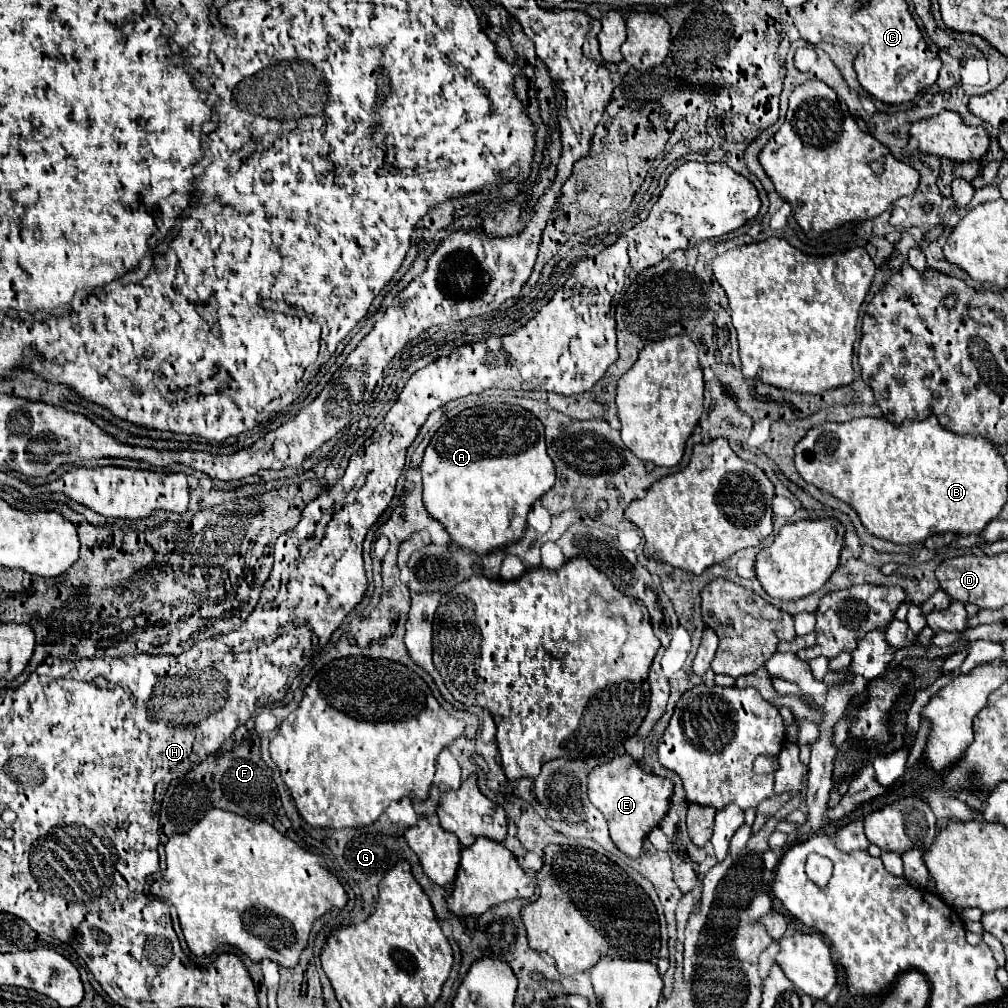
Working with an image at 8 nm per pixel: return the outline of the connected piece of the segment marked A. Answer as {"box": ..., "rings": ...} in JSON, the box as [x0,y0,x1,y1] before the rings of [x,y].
{"box":[421,404,555,554],"rings":[[[485,404],[485,406],[477,406],[477,408],[467,408],[467,410],[459,412],[457,416],[449,418],[443,426],[439,426],[437,434],[433,436],[431,444],[427,446],[423,462],[421,462],[421,474],[423,474],[423,504],[425,504],[427,512],[443,524],[443,528],[451,536],[451,542],[455,542],[459,548],[471,550],[475,554],[489,554],[495,548],[517,542],[523,536],[525,528],[527,528],[527,514],[529,514],[533,502],[539,500],[555,482],[555,466],[553,466],[553,460],[547,456],[547,450],[545,450],[543,424],[529,410],[525,410],[521,406],[513,406],[513,404]]]}

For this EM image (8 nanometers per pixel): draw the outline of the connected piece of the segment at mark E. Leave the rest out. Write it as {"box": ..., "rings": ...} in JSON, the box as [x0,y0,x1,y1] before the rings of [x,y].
{"box":[587,756,673,858],"rings":[[[615,756],[611,762],[595,766],[587,776],[587,796],[599,808],[609,824],[611,840],[629,858],[639,858],[643,840],[667,816],[673,794],[673,782],[655,774],[645,774],[629,756]]]}

